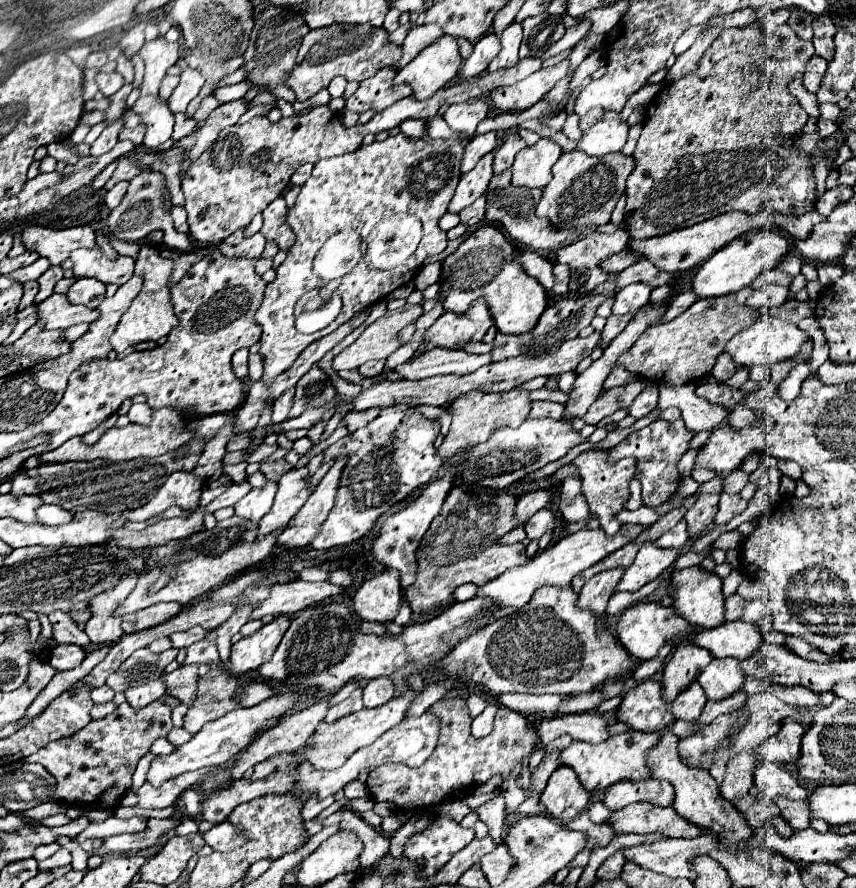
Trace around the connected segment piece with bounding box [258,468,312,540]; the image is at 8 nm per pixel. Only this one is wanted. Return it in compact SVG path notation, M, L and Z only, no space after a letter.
M306 468L300 470L290 470L278 480L278 492L274 498L272 510L258 522L258 536L260 540L284 526L296 516L296 512L304 506L312 490L306 486Z

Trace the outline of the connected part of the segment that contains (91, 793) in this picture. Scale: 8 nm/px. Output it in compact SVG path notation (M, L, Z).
M160 696L144 708L132 708L128 702L120 704L110 716L92 720L76 736L60 738L40 748L28 762L42 764L56 778L54 798L58 802L82 808L114 808L118 798L130 788L132 774L138 760L150 750L156 738L162 738L172 728L170 714L178 706L174 696Z

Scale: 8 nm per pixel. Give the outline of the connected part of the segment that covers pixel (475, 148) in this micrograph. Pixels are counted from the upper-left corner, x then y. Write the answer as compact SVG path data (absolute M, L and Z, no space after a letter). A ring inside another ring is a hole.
M486 132L486 134L478 134L474 136L468 146L466 146L466 152L464 152L464 160L462 160L462 172L468 172L476 166L476 162L492 152L496 148L496 132Z

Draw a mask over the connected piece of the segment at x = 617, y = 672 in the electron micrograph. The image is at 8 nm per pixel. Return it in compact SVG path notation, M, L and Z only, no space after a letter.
M572 584L564 588L544 586L532 600L510 616L504 616L454 648L438 670L450 678L482 684L492 694L576 694L590 692L606 680L626 676L636 660L608 634L596 634L598 618L576 608Z

